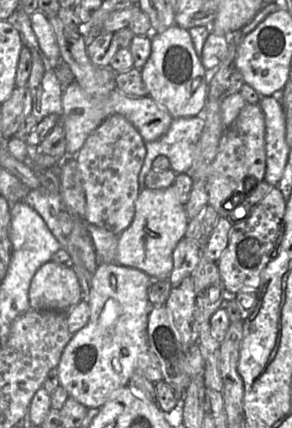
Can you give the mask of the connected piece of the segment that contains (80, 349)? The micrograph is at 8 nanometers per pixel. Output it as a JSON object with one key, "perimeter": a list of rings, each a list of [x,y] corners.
{"perimeter":[[[100,262],[92,278],[86,297],[90,316],[87,324],[72,338],[63,350],[57,366],[59,384],[88,409],[98,409],[118,389],[128,385],[135,372],[142,372],[151,382],[163,381],[157,359],[148,345],[148,300],[150,276],[117,263]]]}

